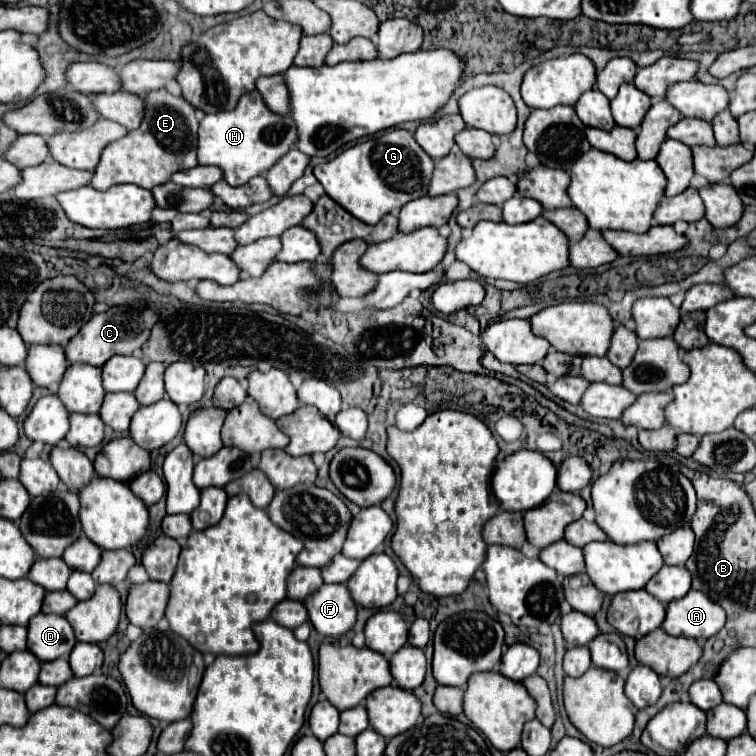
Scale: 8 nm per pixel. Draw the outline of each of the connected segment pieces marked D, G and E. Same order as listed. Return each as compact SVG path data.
M35 615L27 629L27 649L33 651L33 655L37 655L41 661L67 657L77 643L71 625L61 615Z
M395 129L385 135L357 143L335 159L313 169L325 193L359 221L375 225L383 215L399 211L405 203L427 195L435 163L419 147L413 133Z
M161 89L161 91L153 91L145 97L145 103L147 103L147 109L145 109L145 121L143 121L143 131L131 131L125 139L119 139L117 143L111 143L109 147L105 147L103 155L101 155L101 161L95 169L95 175L93 175L93 181L91 185L97 189L97 191L107 191L111 185L121 185L121 183L135 183L143 189L153 189L157 185L163 185L167 183L177 171L183 171L183 169L191 169L191 167L197 167L197 117L195 117L195 109L181 97L173 97L167 89Z

